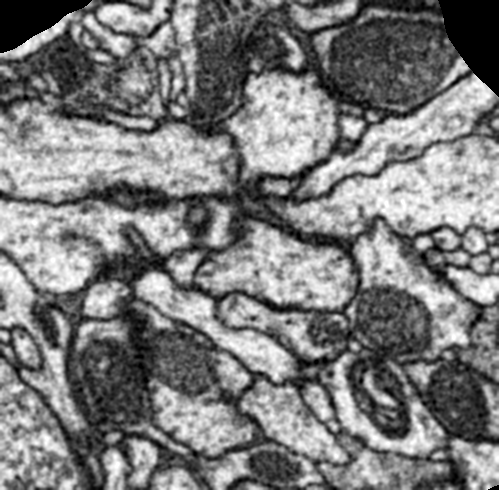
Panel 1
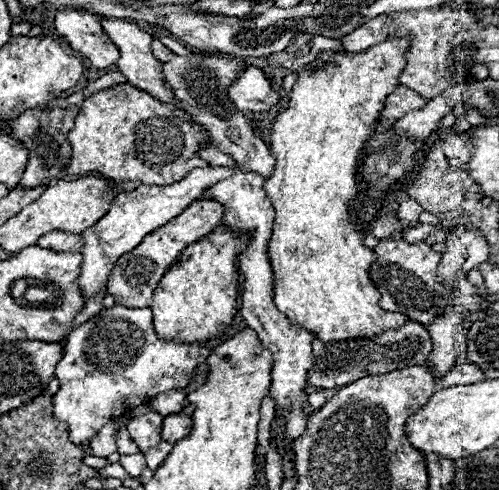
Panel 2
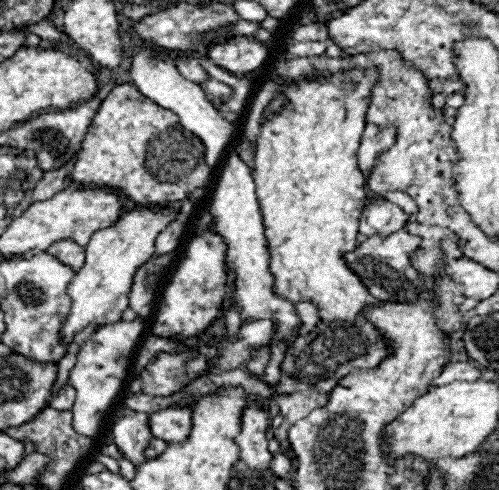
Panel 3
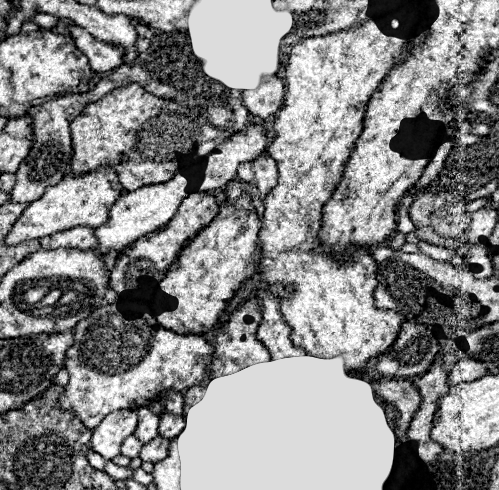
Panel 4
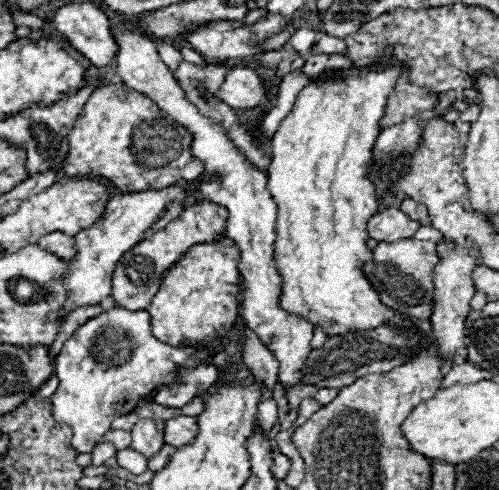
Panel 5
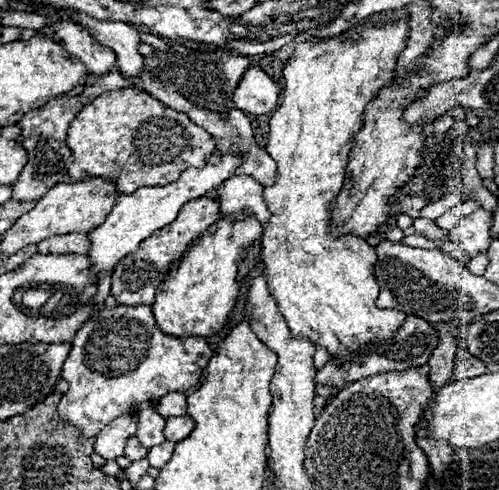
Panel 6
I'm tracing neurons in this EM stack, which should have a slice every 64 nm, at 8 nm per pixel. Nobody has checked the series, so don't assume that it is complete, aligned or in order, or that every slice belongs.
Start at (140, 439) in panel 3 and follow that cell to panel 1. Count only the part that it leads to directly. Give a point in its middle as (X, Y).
(461, 257)

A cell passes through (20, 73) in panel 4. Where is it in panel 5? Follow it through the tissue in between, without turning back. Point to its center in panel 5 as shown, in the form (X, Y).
(30, 73)

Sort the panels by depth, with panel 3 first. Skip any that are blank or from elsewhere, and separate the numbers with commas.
3, 5, 2, 6, 4, 1

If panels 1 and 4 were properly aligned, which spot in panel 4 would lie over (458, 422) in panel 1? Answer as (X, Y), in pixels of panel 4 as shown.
(0, 355)

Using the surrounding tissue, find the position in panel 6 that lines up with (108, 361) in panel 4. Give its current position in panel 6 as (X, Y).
(111, 364)

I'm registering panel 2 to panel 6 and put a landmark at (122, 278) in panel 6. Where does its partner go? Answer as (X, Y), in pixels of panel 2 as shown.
(121, 275)

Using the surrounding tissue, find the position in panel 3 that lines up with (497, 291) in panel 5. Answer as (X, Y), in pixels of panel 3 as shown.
(491, 287)

